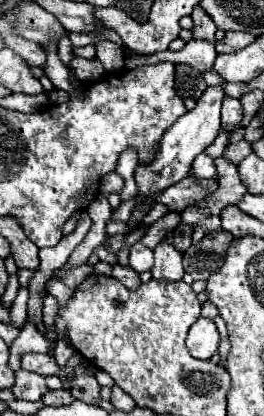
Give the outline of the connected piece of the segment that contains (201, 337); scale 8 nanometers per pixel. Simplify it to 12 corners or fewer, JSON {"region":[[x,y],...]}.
{"region":[[198,318],[186,346],[194,358],[210,360],[218,350],[216,324]]}

